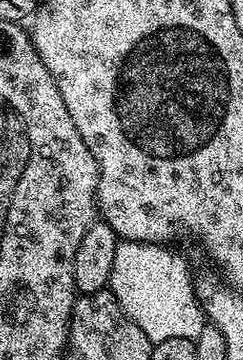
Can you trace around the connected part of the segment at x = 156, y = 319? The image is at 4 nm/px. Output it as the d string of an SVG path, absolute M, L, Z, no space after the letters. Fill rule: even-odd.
M121 240L114 253L114 270L110 274L110 291L122 306L122 310L150 338L153 344L166 342L166 338L190 338L196 341L206 323L204 311L196 299L193 273L188 273L188 264L171 247L162 244L143 244L133 240Z

